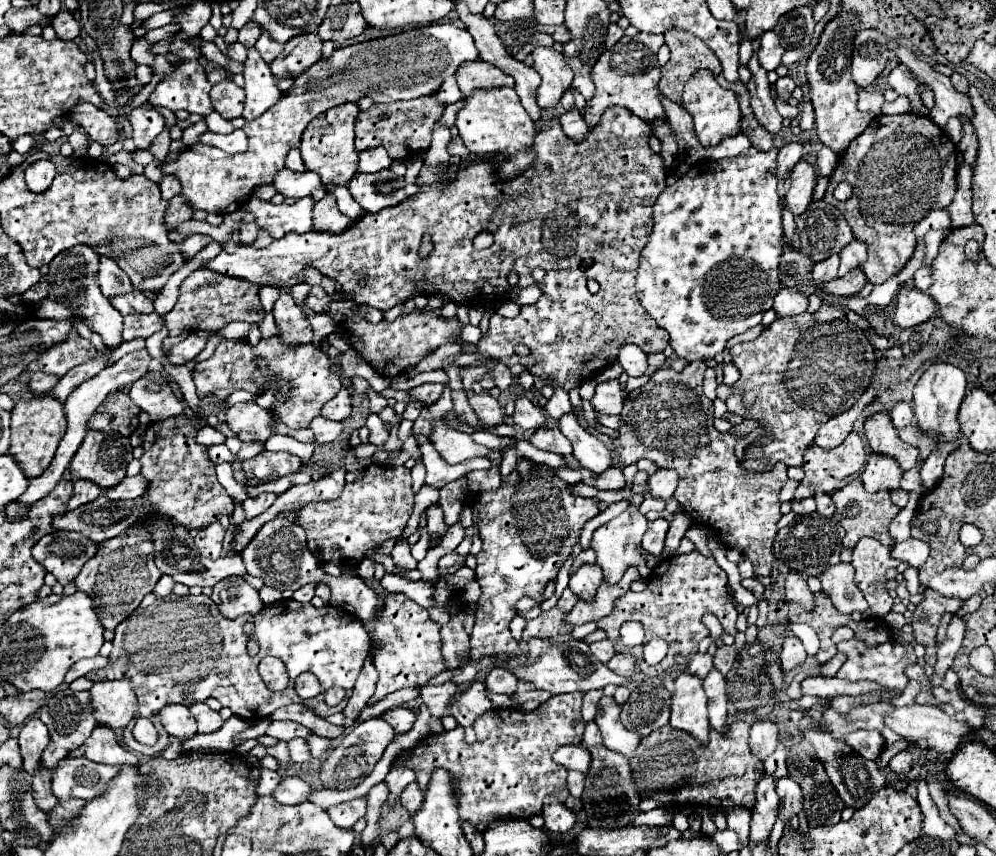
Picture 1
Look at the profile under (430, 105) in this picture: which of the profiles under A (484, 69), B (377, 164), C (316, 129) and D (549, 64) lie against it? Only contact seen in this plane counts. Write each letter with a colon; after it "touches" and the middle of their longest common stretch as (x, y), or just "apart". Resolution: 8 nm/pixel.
A: apart
B: touches (377, 146)
C: touches (354, 132)
D: apart

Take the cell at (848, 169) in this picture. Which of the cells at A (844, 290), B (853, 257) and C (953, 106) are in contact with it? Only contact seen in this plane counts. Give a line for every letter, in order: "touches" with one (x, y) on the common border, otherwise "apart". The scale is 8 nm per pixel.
A: touches (864, 273)
B: touches (866, 248)
C: touches (935, 122)

